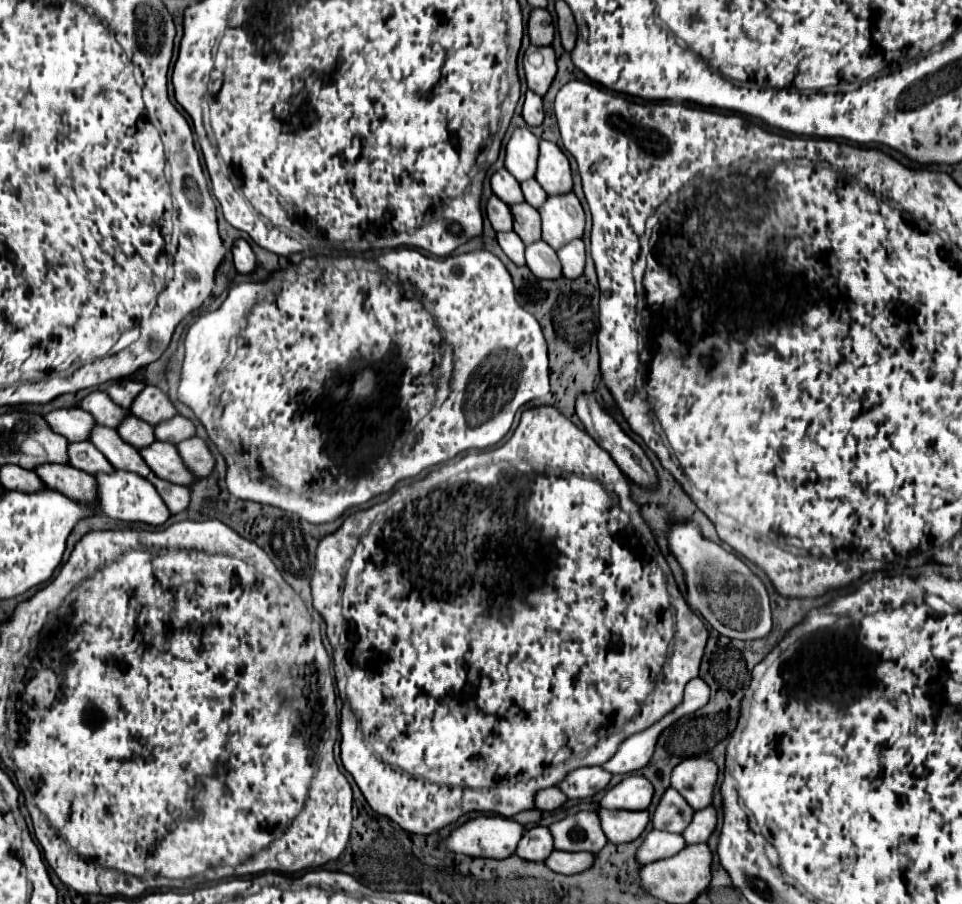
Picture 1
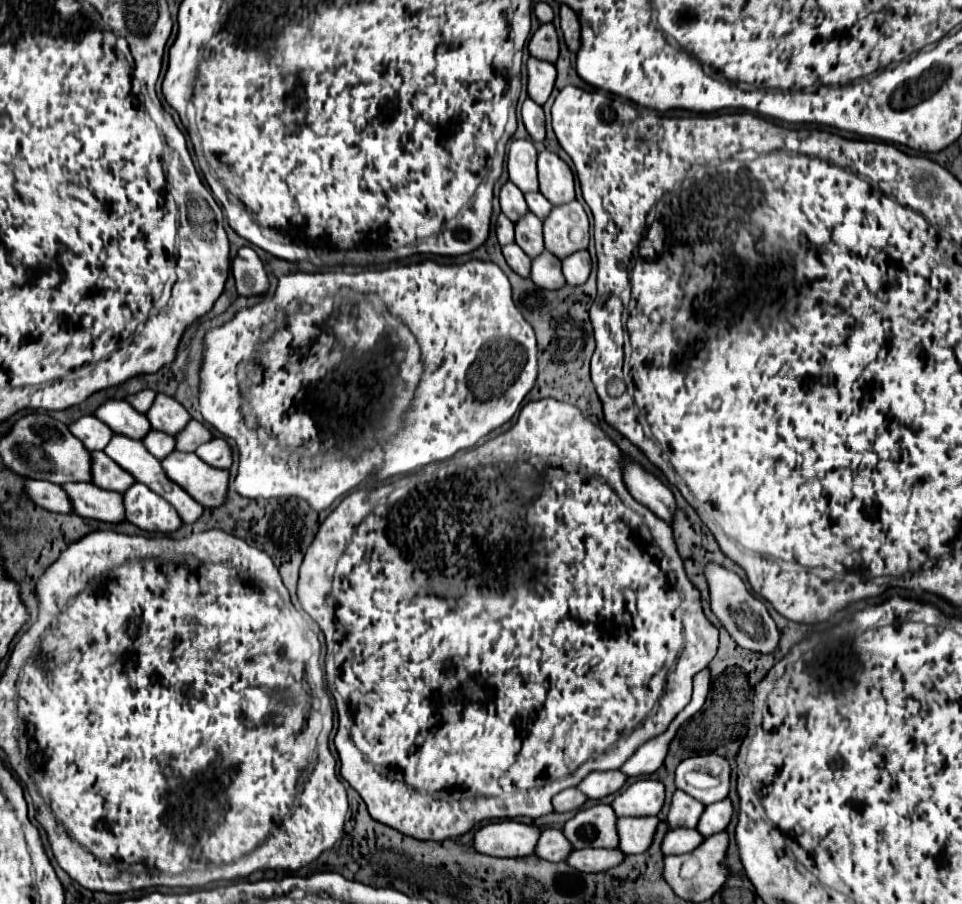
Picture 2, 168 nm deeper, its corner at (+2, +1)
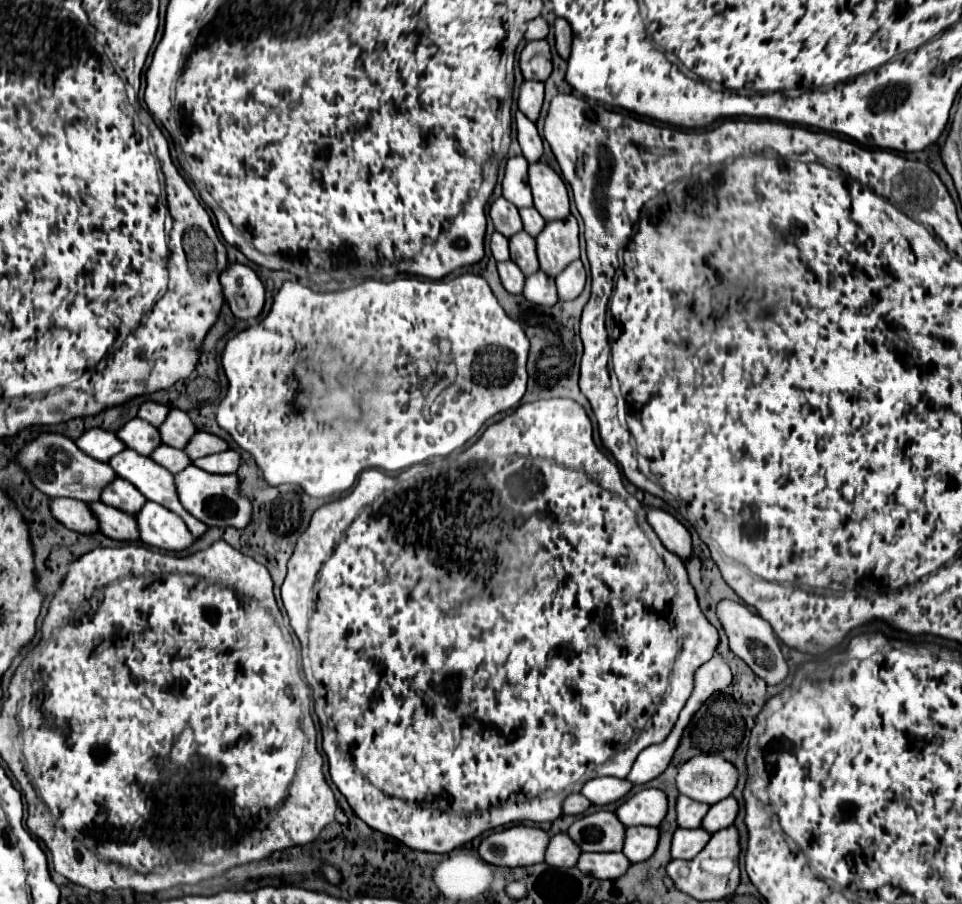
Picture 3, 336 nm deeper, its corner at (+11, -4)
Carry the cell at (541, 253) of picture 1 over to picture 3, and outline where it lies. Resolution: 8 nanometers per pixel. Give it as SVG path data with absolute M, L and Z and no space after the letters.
M538 269L536 273L532 273L532 275L526 277L524 297L526 297L530 303L550 307L552 303L558 301L558 293L556 293L554 279L552 279L550 275L546 275L542 269Z

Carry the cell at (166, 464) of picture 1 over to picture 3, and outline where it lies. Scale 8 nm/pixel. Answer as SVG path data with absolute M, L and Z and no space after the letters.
M188 465L184 471L174 475L174 485L180 503L202 523L216 527L236 527L244 529L250 523L252 505L246 497L238 493L238 477L236 475L212 475L194 465Z

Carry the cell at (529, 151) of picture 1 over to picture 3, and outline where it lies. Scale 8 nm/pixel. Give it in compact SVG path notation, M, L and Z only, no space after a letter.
M522 155L508 159L502 181L502 195L518 209L532 207L532 193L528 187L528 161Z

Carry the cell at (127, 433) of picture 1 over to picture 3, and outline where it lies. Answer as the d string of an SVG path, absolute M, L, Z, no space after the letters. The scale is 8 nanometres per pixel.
M160 445L160 447L156 447L156 451L150 455L152 457L152 461L156 461L158 465L162 465L162 467L166 467L170 473L178 473L178 471L182 471L184 467L188 467L192 461L186 457L186 453L184 451L180 451L180 449L174 449L174 447L168 447L168 445Z

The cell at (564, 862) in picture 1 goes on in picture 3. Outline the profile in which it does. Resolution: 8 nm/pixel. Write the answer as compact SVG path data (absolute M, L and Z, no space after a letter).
M582 853L576 867L596 879L616 879L624 875L630 861L622 853Z

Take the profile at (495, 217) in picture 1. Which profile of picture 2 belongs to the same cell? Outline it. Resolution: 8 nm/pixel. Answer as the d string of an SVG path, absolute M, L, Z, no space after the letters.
M503 214L497 218L497 228L495 228L495 232L497 232L497 238L499 238L499 244L501 244L501 246L515 242L515 240L513 240L513 222L511 222L509 218L505 218Z

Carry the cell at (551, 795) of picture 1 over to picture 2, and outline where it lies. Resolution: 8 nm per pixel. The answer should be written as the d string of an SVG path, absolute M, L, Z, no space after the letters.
M565 788L553 798L553 808L555 812L569 812L569 810L579 810L585 804L587 796L579 788Z

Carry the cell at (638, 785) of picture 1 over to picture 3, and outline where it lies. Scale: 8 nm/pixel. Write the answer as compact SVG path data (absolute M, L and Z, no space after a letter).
M642 789L636 795L628 797L618 809L616 817L622 825L652 825L658 827L668 809L664 791L660 789Z

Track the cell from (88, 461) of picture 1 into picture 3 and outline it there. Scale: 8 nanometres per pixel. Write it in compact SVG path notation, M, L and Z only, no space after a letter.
M116 477L112 483L108 483L108 487L104 487L100 499L102 499L102 503L108 503L110 507L116 507L130 515L136 515L146 501L146 497L132 483L124 481L120 477Z

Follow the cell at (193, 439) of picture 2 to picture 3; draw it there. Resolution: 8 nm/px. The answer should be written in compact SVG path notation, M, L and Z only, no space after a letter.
M196 431L190 439L190 443L186 443L184 453L194 461L202 455L210 455L210 453L220 453L228 449L228 443L216 435L210 435L206 431Z

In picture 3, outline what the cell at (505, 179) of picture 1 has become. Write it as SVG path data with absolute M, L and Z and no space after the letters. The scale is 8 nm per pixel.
M504 197L494 199L494 203L490 205L490 219L494 223L494 229L504 237L512 237L514 233L522 231L522 221L516 205L508 203Z

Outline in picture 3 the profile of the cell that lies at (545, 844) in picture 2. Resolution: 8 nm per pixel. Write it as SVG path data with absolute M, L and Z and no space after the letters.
M566 833L552 835L550 843L546 847L546 857L544 861L552 867L574 867L578 861L580 849L572 843L572 839Z

